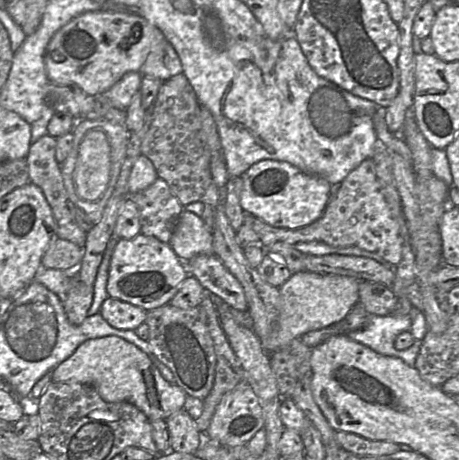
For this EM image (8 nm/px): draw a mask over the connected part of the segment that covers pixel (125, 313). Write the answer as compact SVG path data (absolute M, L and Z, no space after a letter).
M108 297L101 305L102 317L114 328L120 330L136 330L144 323L147 312L141 307L116 298Z

